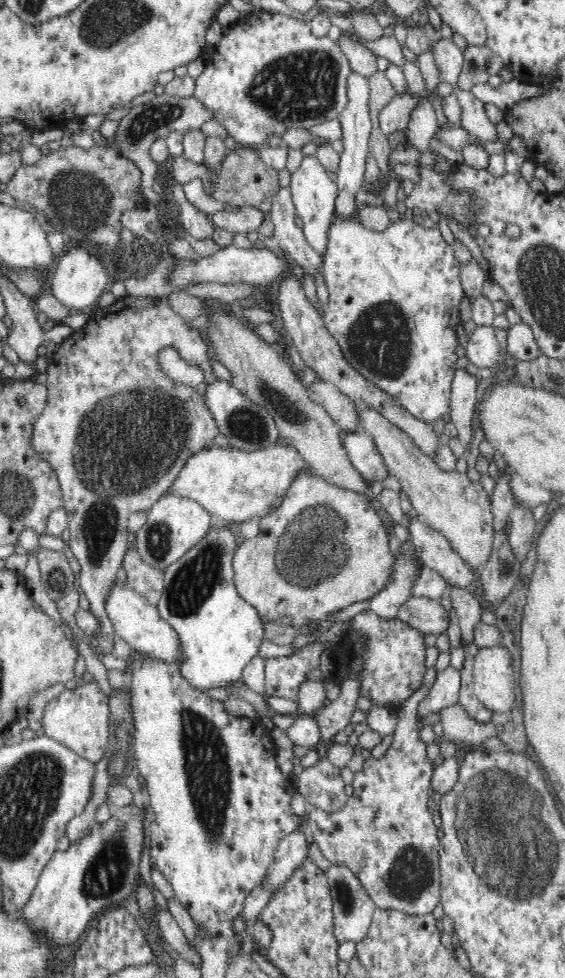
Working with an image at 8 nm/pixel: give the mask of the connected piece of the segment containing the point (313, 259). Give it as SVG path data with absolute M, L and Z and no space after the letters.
M280 187L274 196L269 216L273 222L274 236L262 242L258 239L254 249L274 251L280 258L285 251L304 269L304 273L315 279L323 267L323 256L314 250L297 229L297 212L291 195L291 188Z

